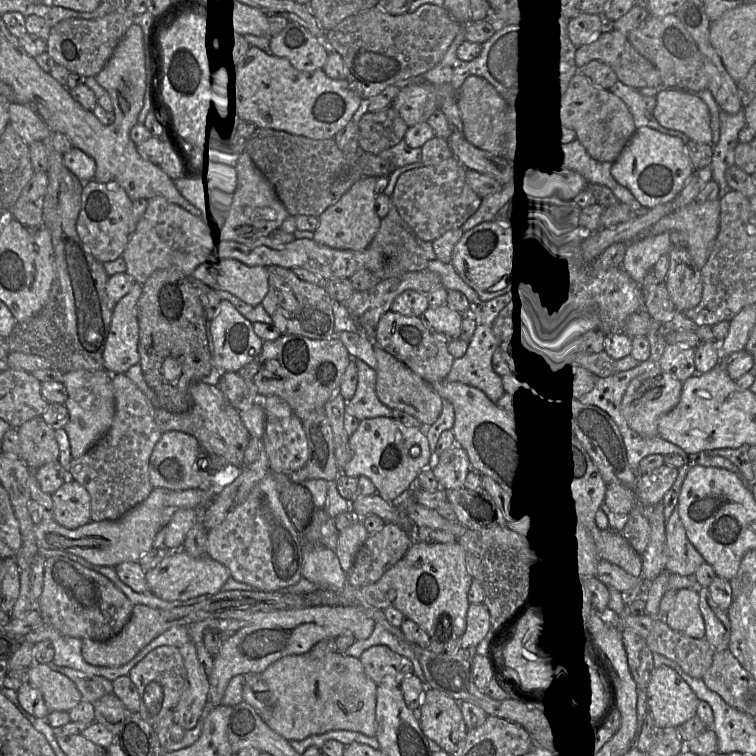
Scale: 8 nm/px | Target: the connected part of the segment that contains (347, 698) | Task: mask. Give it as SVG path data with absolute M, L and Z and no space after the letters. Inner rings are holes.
M337 651L321 658L314 658L310 653L306 653L282 657L261 673L246 674L242 698L255 709L273 731L288 741L303 740L309 736L333 730L355 731L374 737L376 734L376 689L377 685L365 674L358 658ZM258 680L267 684L276 699L273 711L260 702L253 692L252 687Z

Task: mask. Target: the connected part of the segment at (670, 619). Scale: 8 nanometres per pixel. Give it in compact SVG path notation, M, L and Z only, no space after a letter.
M694 589L678 590L673 606L663 619L671 629L681 634L696 639L705 636L705 623L699 608L699 593Z

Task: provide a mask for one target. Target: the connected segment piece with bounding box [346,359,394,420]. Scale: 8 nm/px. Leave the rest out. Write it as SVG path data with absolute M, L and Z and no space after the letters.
M360 359L354 360L358 384L354 396L346 402L346 412L358 420L379 416L394 418L394 409L383 404L376 394L376 370Z

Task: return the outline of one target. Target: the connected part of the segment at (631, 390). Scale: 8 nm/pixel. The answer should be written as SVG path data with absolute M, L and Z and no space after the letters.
M659 366L633 379L621 402L621 412L629 427L644 437L658 436L659 419L679 402L683 382L663 371Z

